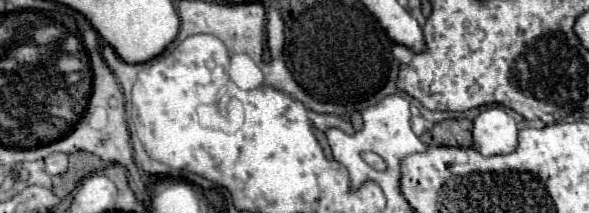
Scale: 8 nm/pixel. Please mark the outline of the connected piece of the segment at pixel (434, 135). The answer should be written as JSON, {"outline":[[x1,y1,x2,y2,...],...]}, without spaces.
{"outline":[[446,119,420,137,428,147,472,147,472,121]]}

